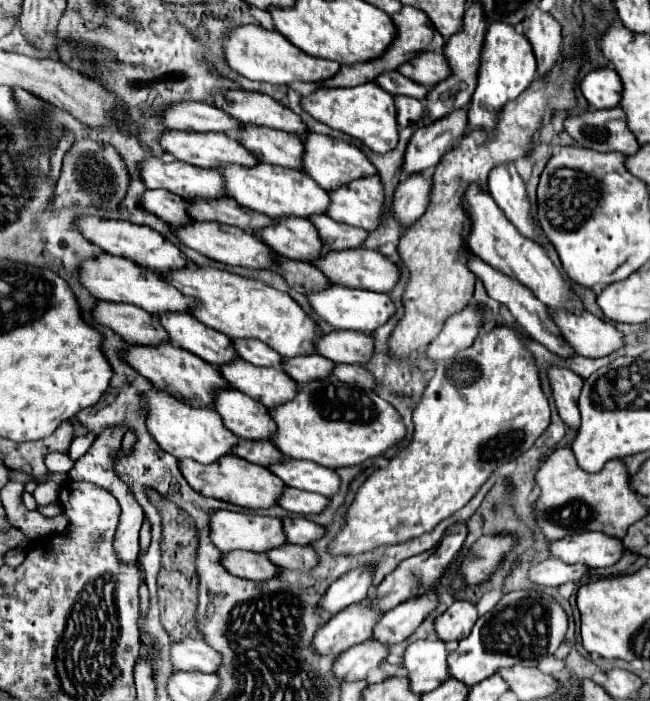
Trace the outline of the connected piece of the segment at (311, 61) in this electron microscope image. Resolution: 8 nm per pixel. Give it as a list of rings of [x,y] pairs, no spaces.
[[[243,25],[227,33],[225,37],[225,57],[231,69],[245,75],[251,81],[265,81],[273,85],[289,85],[293,81],[305,83],[321,83],[337,73],[341,67],[329,59],[317,59],[297,49],[291,41],[287,41],[279,31],[267,31],[261,25]]]

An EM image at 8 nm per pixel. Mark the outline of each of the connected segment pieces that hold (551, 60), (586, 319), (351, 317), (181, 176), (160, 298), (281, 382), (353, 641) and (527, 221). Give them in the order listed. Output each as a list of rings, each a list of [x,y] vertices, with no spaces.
[[[535,9],[525,21],[521,23],[523,33],[527,35],[529,43],[533,45],[537,57],[537,73],[543,77],[547,75],[561,53],[561,25],[551,13]]]
[[[551,311],[565,341],[573,345],[577,355],[607,357],[627,345],[625,335],[609,321],[603,321],[587,311],[575,315],[571,311]]]
[[[333,285],[325,291],[309,293],[309,303],[317,311],[317,315],[321,315],[335,329],[353,329],[363,333],[373,333],[377,327],[385,325],[395,315],[395,305],[389,295],[365,289],[347,289],[339,285]]]
[[[151,157],[141,163],[147,189],[165,189],[185,199],[221,199],[227,197],[225,181],[217,169],[201,169],[183,161],[165,161]]]
[[[103,253],[101,257],[95,257],[91,261],[85,261],[81,267],[79,279],[101,301],[131,303],[157,317],[167,315],[167,313],[191,313],[197,307],[197,299],[185,297],[173,285],[163,281],[157,273],[145,273],[137,263],[133,263],[125,257],[109,255],[109,253]]]
[[[243,359],[223,365],[221,373],[233,389],[253,397],[267,409],[281,405],[281,401],[289,401],[289,397],[293,397],[293,389],[297,387],[297,383],[289,379],[283,369],[253,367]]]
[[[365,603],[349,605],[341,609],[341,613],[333,615],[327,625],[315,633],[313,647],[317,653],[339,655],[349,647],[367,641],[379,619],[381,613],[377,613],[377,609],[369,609]]]
[[[513,163],[499,165],[491,171],[489,193],[499,209],[505,213],[505,217],[517,227],[517,231],[523,237],[539,243],[541,233],[537,221],[531,217],[531,201],[525,191],[525,183],[515,171]]]

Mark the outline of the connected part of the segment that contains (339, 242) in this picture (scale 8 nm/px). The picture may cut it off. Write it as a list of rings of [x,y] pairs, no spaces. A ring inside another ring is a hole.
[[[329,215],[311,217],[311,223],[317,227],[321,241],[327,247],[333,247],[333,249],[361,247],[365,243],[367,235],[369,235],[365,229],[357,229],[357,227],[351,227],[351,225],[345,225],[345,223],[337,223]]]

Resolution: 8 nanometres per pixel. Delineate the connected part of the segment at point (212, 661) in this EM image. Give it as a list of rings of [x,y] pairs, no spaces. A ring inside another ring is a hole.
[[[185,639],[173,641],[171,657],[177,669],[183,671],[201,671],[201,673],[217,673],[221,667],[221,653],[205,645],[201,639]]]

